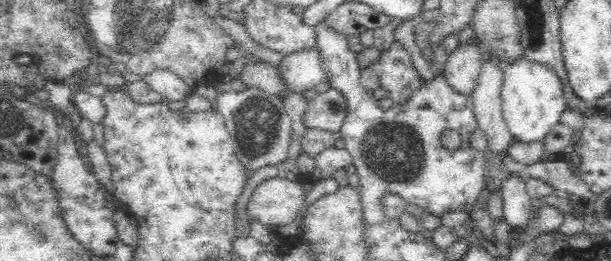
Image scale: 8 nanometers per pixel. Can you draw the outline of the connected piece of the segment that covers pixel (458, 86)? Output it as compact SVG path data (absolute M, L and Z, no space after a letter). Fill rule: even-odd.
M474 42L458 46L444 64L443 77L448 81L449 88L461 96L471 96L478 84L483 61L483 52Z

